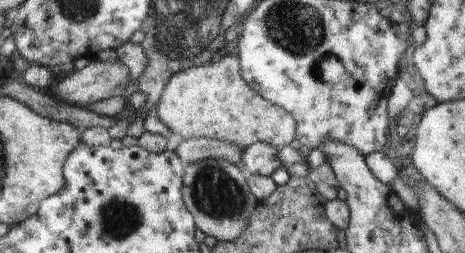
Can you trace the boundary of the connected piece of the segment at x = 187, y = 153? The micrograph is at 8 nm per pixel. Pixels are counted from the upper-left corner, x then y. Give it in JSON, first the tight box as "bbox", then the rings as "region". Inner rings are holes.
{"bbox":[173,137,241,165],"region":[[[198,137],[183,140],[173,152],[187,165],[209,158],[219,158],[240,165],[241,150],[238,145],[226,141]]]}

